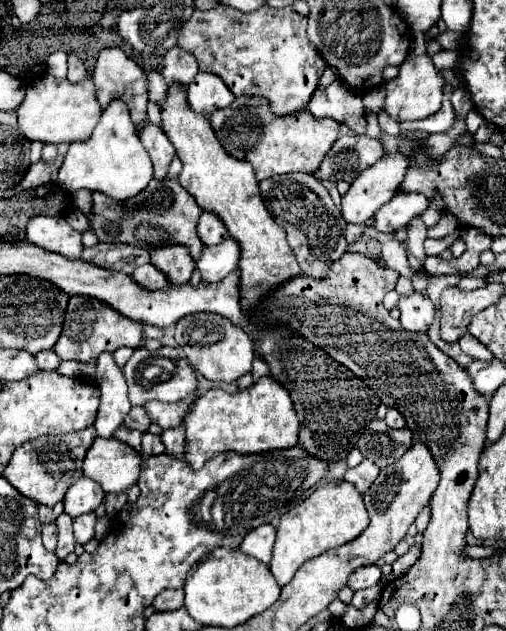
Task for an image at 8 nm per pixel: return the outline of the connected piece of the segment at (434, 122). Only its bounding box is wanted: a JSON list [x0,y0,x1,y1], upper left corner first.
[400,82,458,134]

